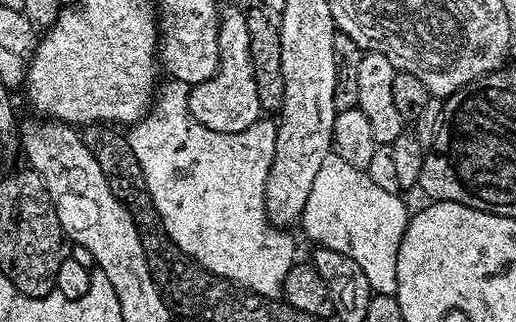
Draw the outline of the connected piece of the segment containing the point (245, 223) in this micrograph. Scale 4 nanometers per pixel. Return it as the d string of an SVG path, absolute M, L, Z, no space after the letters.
M146 113L142 121L138 121L136 125L128 130L127 136L131 143L131 151L135 151L135 159L139 159L139 163L143 167L143 175L147 183L147 191L151 191L151 199L161 211L161 222L168 229L171 239L176 241L184 253L196 259L201 266L207 271L211 271L215 275L219 275L228 281L234 281L237 285L242 285L244 289L255 291L264 297L274 299L282 296L281 288L285 282L287 271L291 271L291 267L295 263L293 257L297 253L297 245L293 242L292 232L286 231L281 227L274 227L267 219L267 211L265 210L265 188L267 187L267 175L271 167L271 159L275 159L275 139L277 138L277 121L271 119L262 119L255 122L251 127L247 127L247 131L239 131L238 133L216 133L207 127L203 127L203 123L199 123L194 117L153 117Z

